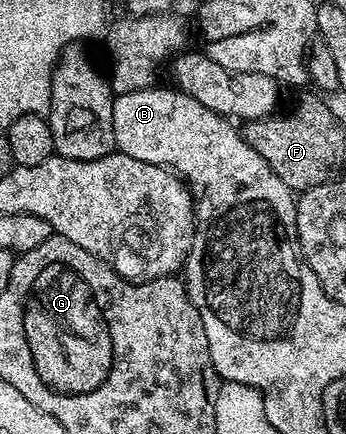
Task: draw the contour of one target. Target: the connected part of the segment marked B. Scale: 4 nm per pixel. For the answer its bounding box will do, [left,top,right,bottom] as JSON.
[113,86,291,219]

